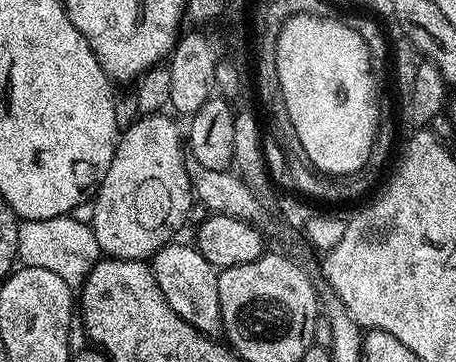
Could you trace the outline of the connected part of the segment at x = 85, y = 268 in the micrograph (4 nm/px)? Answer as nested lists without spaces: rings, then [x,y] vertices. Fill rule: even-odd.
[[[64,214],[49,219],[24,220],[17,231],[18,260],[24,266],[54,271],[74,291],[80,288],[89,276],[91,267],[101,257],[92,226],[75,218],[76,216]]]

